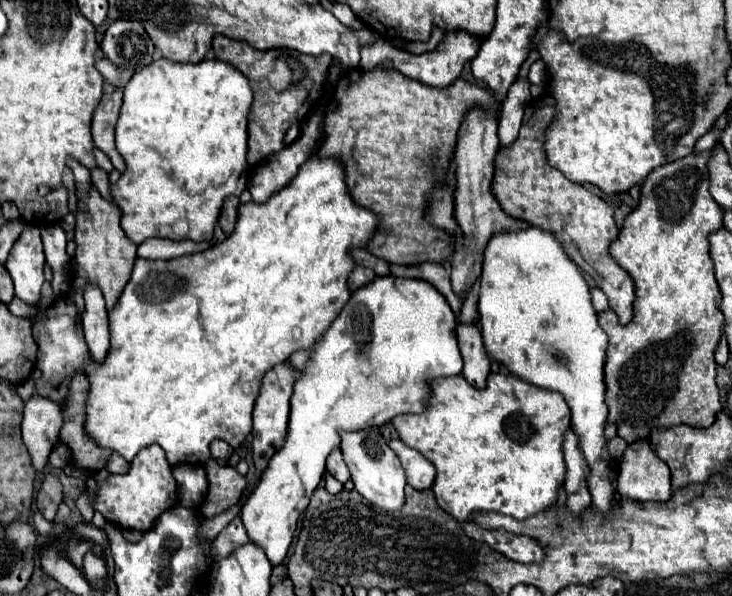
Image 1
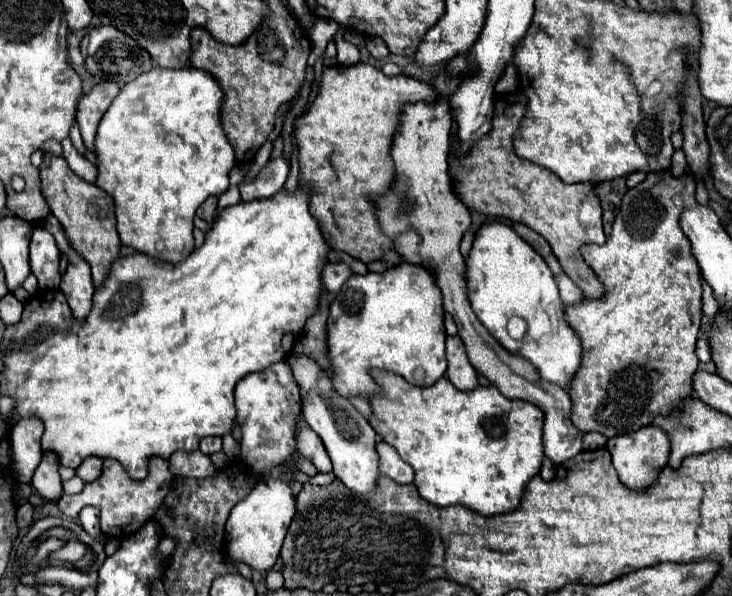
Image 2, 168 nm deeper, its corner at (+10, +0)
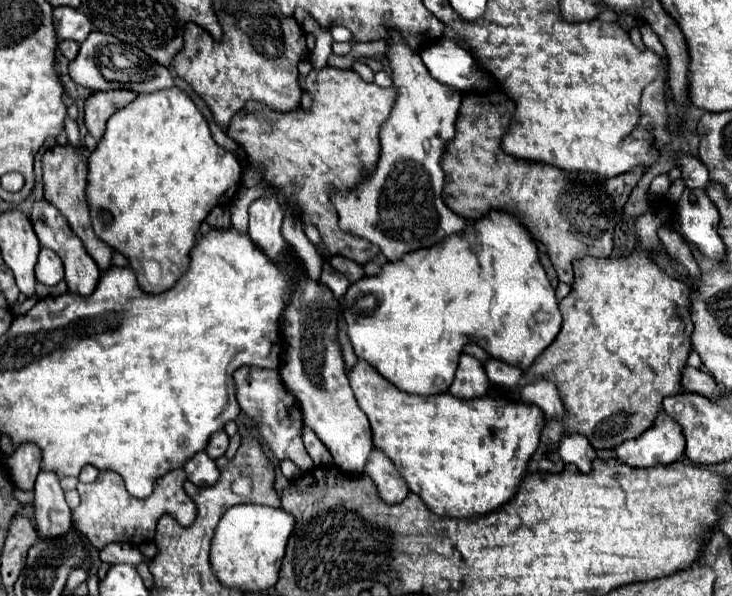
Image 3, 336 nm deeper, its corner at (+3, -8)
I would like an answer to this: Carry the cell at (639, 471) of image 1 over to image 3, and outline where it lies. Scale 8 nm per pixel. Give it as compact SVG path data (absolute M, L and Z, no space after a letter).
M663 410L647 432L615 448L617 460L633 468L671 464L673 460L681 460L683 452L685 438L681 434L681 426Z

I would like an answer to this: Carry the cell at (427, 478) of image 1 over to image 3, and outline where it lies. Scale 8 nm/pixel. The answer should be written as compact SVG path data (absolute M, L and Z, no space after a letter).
M381 450L371 452L365 474L373 478L381 498L387 504L397 504L409 494L407 482L403 480L403 476L399 476L399 470L395 468L395 464L391 464L389 456L383 454Z

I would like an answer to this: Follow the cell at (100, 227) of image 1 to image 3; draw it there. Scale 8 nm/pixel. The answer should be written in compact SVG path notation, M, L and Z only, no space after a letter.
M53 146L43 154L43 184L45 184L45 200L51 202L69 222L71 230L81 238L85 250L91 254L91 258L97 262L99 270L105 272L111 266L113 248L109 244L103 244L99 236L95 236L91 228L91 208L87 204L87 164L79 158L77 150L73 146Z

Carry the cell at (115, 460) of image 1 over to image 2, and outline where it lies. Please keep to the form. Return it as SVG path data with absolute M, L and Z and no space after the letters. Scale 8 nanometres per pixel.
M92 456L92 458L86 458L84 464L76 468L76 476L80 476L84 482L92 482L96 480L96 476L100 476L100 468L102 468L102 460Z

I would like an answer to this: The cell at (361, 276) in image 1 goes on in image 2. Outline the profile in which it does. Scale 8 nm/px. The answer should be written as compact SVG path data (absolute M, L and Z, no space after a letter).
M328 262L322 268L322 284L330 294L338 294L340 286L348 280L348 276L352 276L352 270L344 262L338 262L338 264Z

